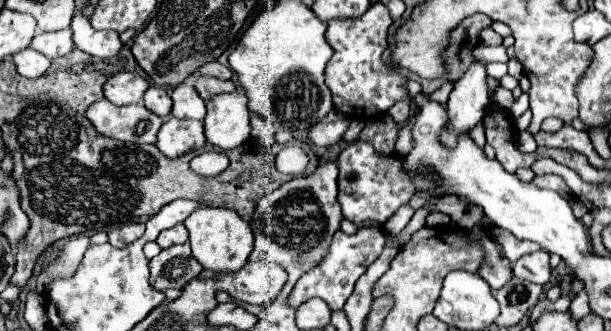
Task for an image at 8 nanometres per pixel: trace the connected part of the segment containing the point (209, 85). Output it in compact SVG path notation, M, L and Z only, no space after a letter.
M197 77L195 89L201 95L201 99L205 99L205 101L209 101L209 97L215 97L215 95L221 95L221 93L237 91L233 81L221 81L221 79L215 79L215 77Z

